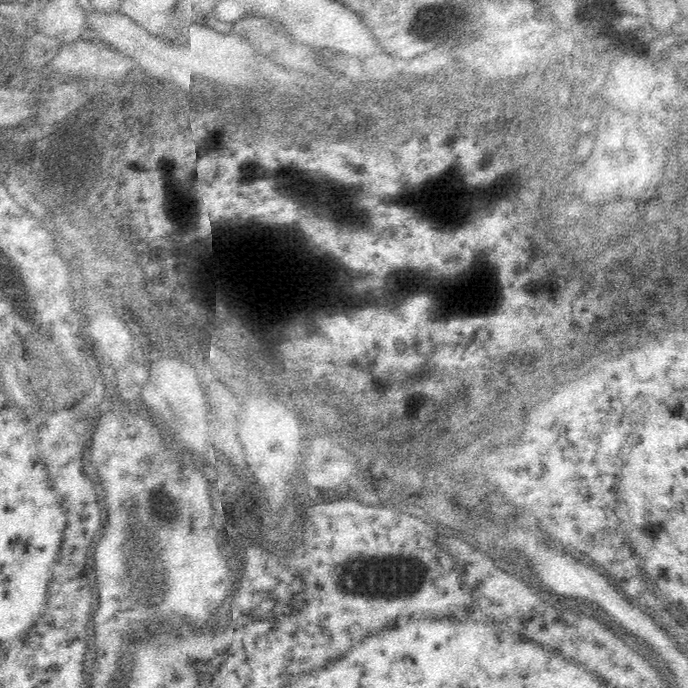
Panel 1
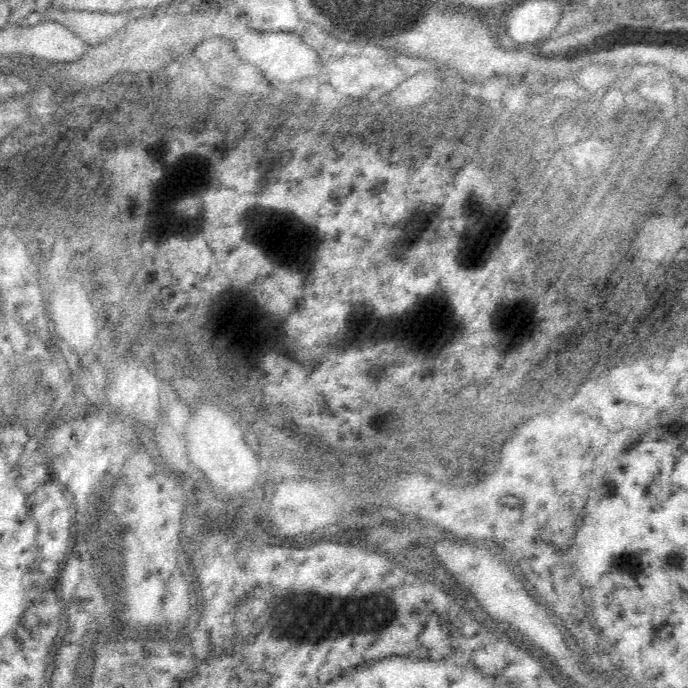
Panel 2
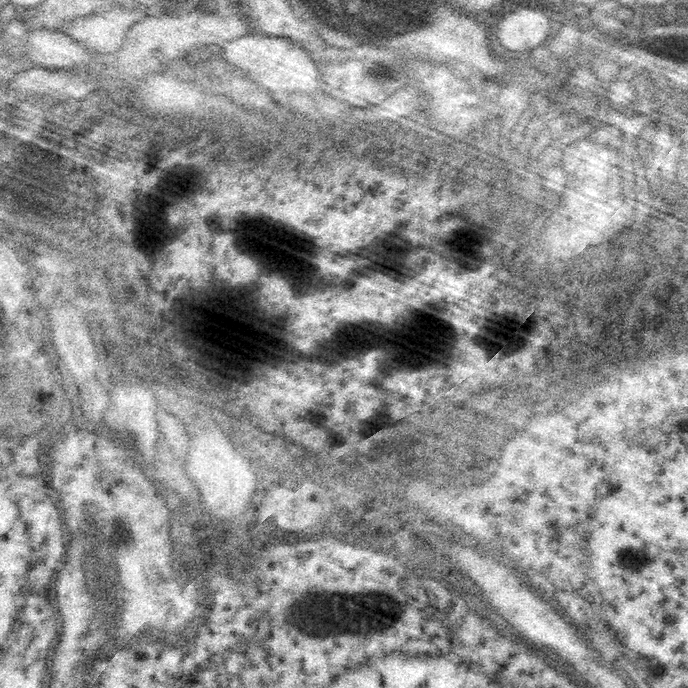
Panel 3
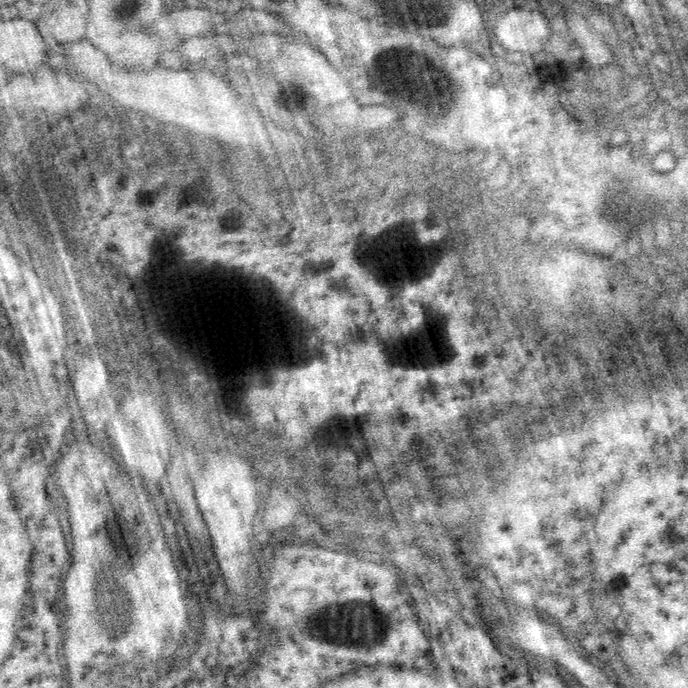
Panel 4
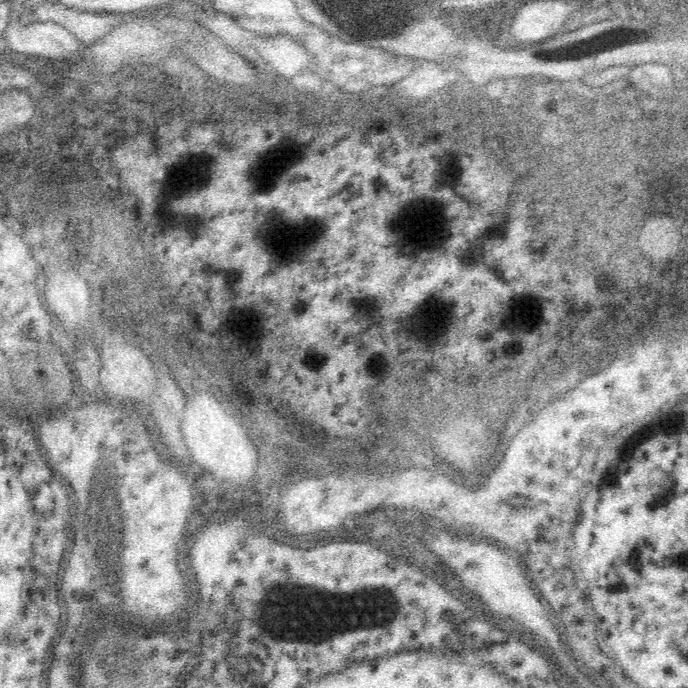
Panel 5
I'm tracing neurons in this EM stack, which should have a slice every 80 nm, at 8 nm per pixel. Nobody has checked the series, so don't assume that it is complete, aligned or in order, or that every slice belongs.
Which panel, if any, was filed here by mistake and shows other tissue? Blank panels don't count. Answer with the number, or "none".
none

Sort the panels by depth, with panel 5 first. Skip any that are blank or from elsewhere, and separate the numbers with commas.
5, 2, 3, 1, 4

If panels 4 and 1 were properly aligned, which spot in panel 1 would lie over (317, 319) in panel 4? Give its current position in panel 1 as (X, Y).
(359, 266)

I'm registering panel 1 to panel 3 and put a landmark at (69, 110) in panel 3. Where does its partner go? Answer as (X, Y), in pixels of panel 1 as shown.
(116, 82)

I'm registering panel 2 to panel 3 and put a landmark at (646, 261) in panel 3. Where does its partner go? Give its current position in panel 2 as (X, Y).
(640, 267)

